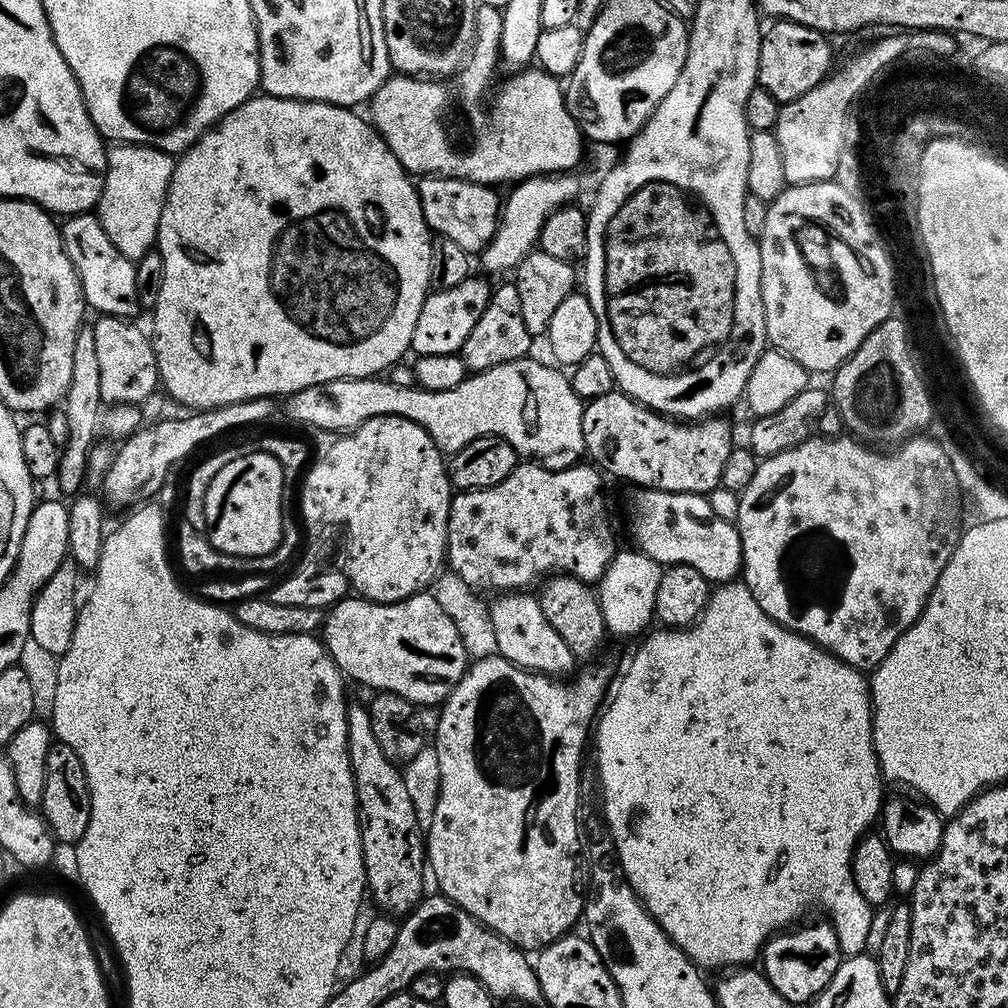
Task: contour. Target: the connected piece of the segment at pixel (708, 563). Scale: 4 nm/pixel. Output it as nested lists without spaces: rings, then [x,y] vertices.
[[[640,488],[635,492],[630,528],[639,551],[661,566],[693,566],[712,584],[727,583],[739,575],[743,565],[740,535],[731,521],[714,514],[705,495],[657,488]]]

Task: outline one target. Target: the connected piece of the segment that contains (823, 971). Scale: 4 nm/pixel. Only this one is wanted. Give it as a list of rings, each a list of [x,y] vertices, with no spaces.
[[[821,922],[800,927],[781,931],[762,949],[764,976],[774,986],[774,990],[778,990],[778,994],[782,994],[782,998],[786,998],[793,1006],[804,1006],[809,1000],[814,1000],[828,985],[830,978],[834,978],[842,959],[838,934],[831,924]]]

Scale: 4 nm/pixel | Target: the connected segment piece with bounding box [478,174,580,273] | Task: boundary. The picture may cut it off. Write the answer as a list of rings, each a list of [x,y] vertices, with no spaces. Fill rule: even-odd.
[[[576,174],[531,176],[528,180],[519,181],[512,190],[513,192],[503,201],[500,225],[496,227],[491,242],[478,256],[485,273],[511,273],[516,265],[522,262],[522,258],[533,251],[534,245],[539,241],[540,231],[546,218],[554,214],[554,210],[577,199],[575,196],[580,192],[580,180]]]

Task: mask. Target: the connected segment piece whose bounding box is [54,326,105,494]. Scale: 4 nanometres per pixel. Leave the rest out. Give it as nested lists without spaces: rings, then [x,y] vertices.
[[[81,326],[78,338],[74,338],[74,371],[70,373],[70,386],[66,390],[62,407],[66,414],[68,434],[60,450],[60,465],[56,471],[55,483],[60,483],[64,492],[76,494],[86,482],[88,458],[97,443],[98,429],[101,427],[101,413],[105,407],[102,398],[102,373],[98,370],[98,349],[94,347],[94,330],[91,326]]]

